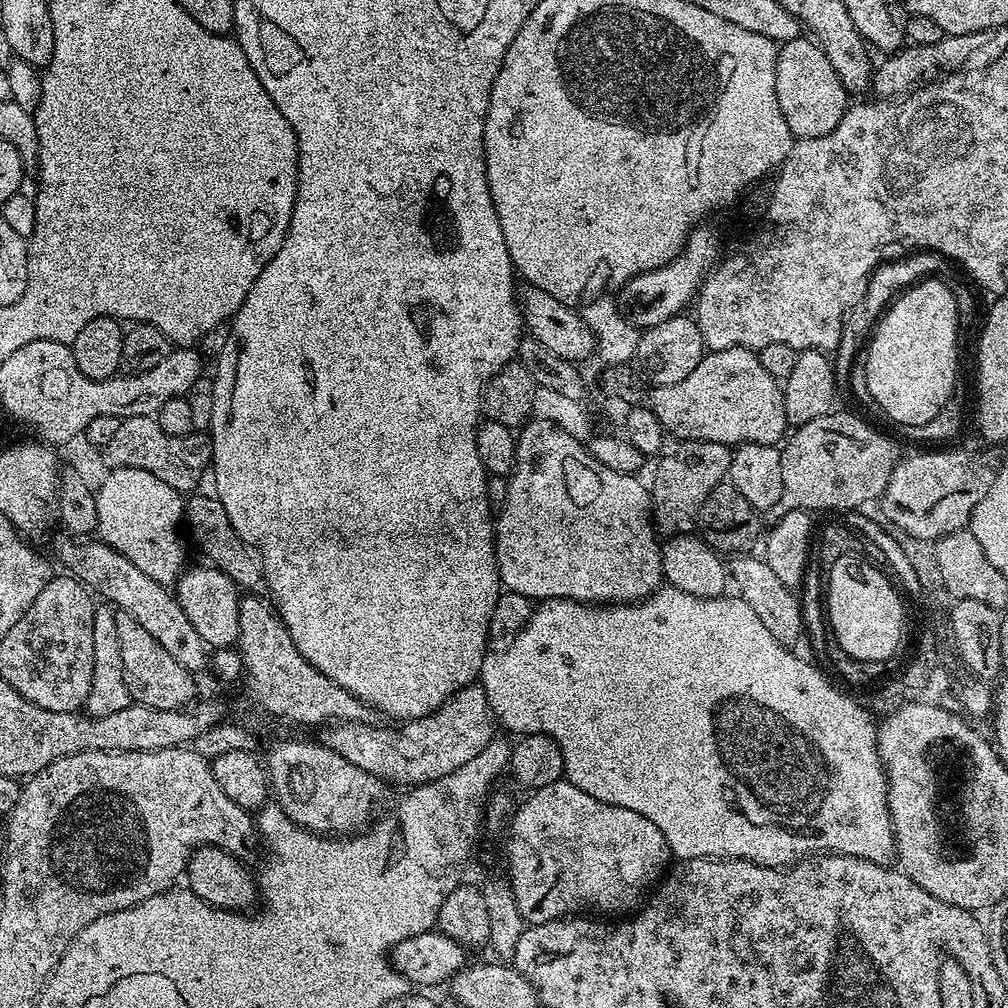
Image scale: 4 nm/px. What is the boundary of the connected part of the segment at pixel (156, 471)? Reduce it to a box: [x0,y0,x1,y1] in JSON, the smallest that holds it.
[102,416,212,494]

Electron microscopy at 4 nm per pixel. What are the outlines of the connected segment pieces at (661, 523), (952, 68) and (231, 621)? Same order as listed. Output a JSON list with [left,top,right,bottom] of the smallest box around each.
[[650,440,733,534],[871,32,989,98],[174,566,242,649]]

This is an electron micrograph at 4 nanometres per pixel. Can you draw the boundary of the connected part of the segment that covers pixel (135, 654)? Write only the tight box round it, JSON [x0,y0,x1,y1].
[116,611,197,710]

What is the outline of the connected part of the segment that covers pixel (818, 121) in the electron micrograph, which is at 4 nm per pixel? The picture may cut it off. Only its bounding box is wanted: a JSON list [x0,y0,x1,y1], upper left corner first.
[774,34,850,139]

